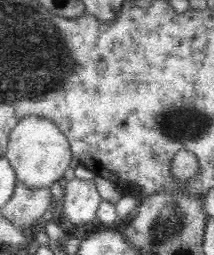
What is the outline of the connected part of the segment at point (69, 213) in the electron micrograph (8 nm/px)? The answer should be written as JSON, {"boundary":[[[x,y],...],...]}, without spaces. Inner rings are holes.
{"boundary":[[[73,179],[63,189],[62,214],[66,220],[76,226],[94,223],[101,202],[95,181]]]}

